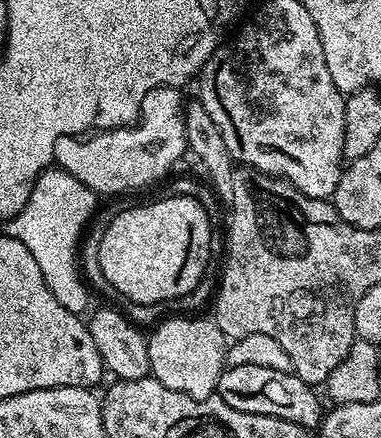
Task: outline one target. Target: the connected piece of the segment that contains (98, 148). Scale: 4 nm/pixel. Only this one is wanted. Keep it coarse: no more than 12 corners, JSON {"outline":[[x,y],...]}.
{"outline":[[178,88],[138,121],[55,141],[54,164],[97,195],[162,182],[188,152]]}

